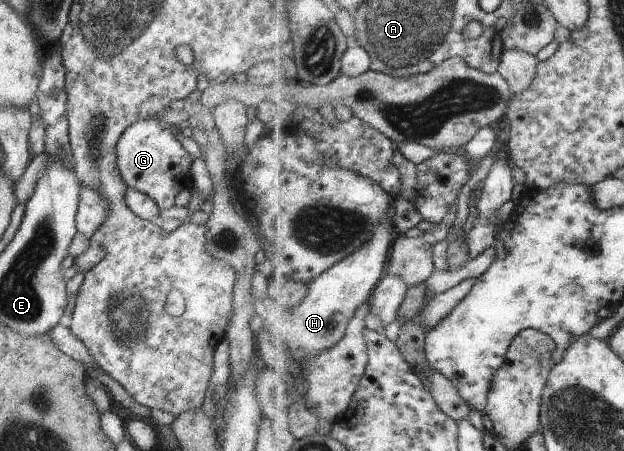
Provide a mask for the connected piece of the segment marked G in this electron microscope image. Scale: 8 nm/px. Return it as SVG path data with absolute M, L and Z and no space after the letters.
M150 117L132 122L115 143L115 162L122 181L128 188L147 195L160 210L172 207L174 197L182 189L192 188L188 173L192 157L182 148L179 140L170 124Z

